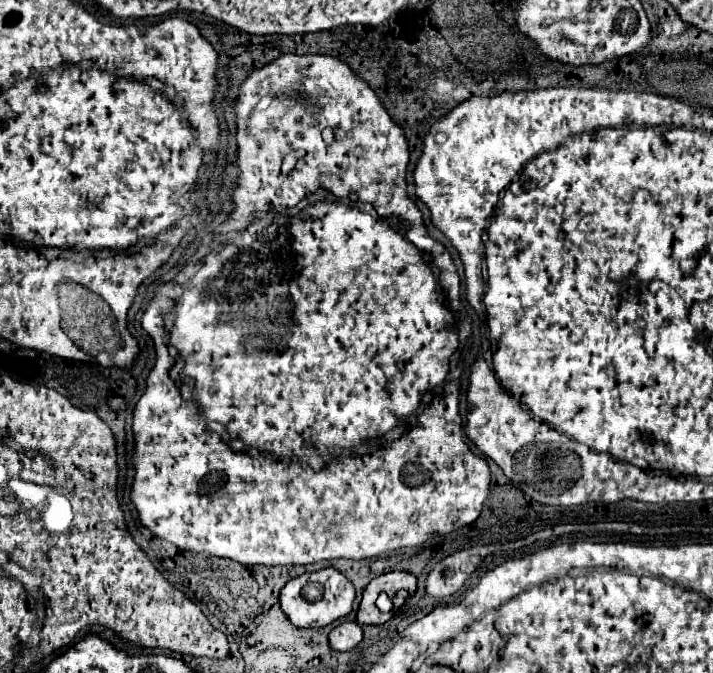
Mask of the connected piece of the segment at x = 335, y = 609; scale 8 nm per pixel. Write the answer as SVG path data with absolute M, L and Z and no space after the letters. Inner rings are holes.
M326 567L314 573L304 573L284 585L280 591L280 609L286 613L288 621L296 627L310 629L310 627L326 627L336 619L344 617L352 609L354 601L354 587L352 583L334 567Z

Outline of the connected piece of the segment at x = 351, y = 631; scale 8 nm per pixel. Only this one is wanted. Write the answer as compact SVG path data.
M342 623L330 631L328 639L334 651L350 651L362 641L362 629L358 623Z

